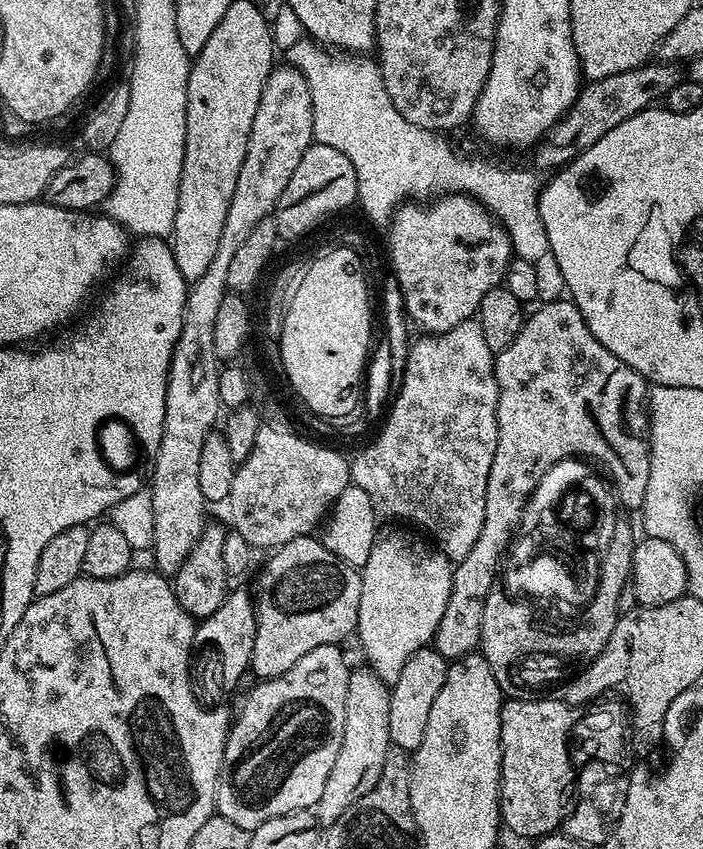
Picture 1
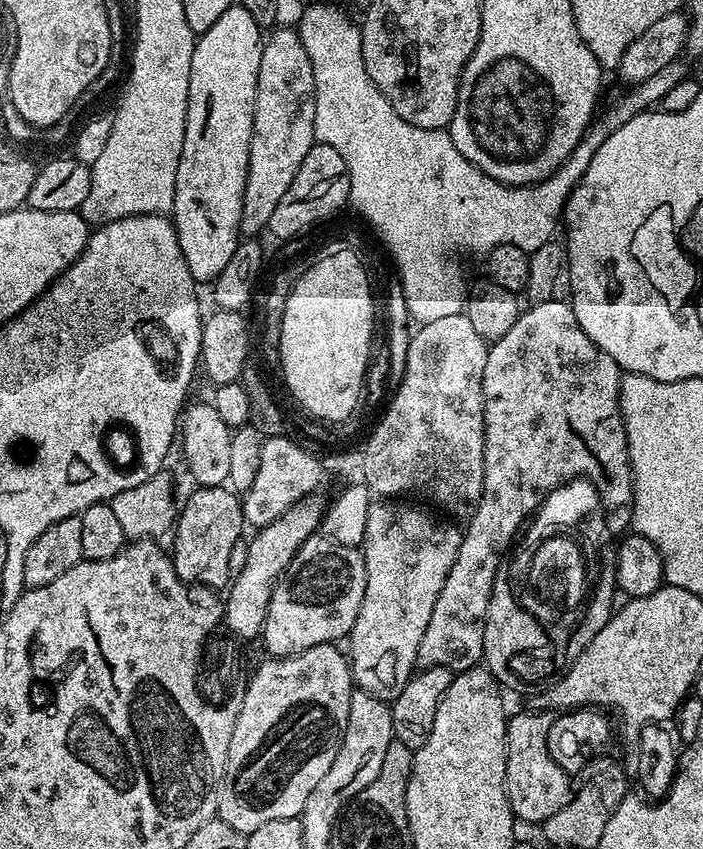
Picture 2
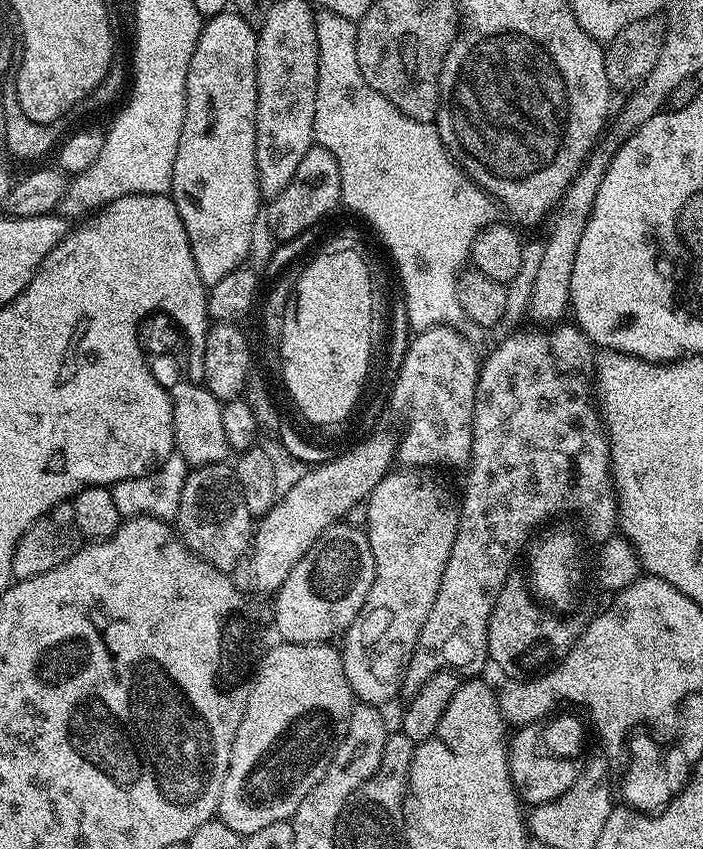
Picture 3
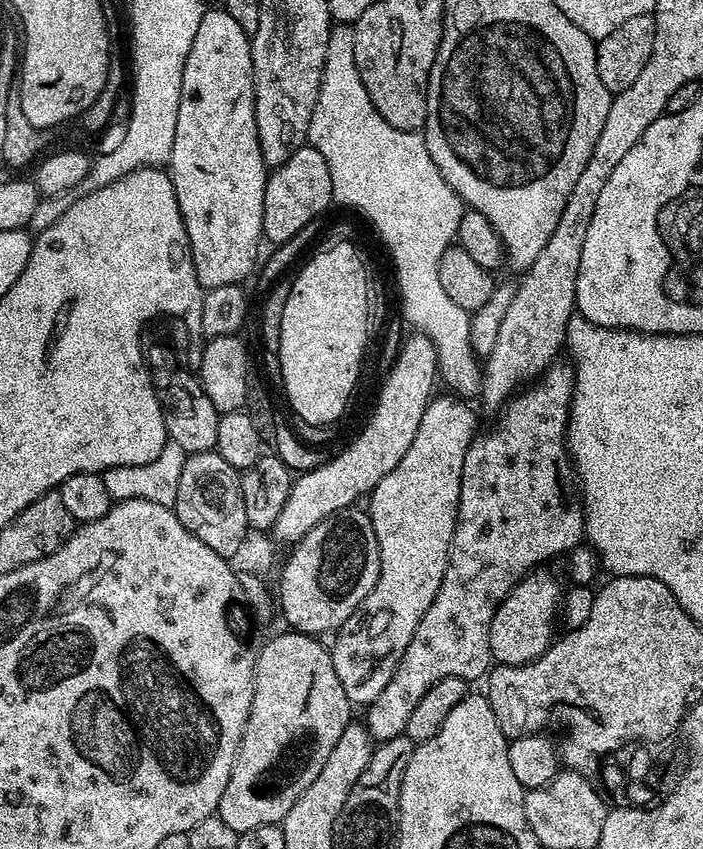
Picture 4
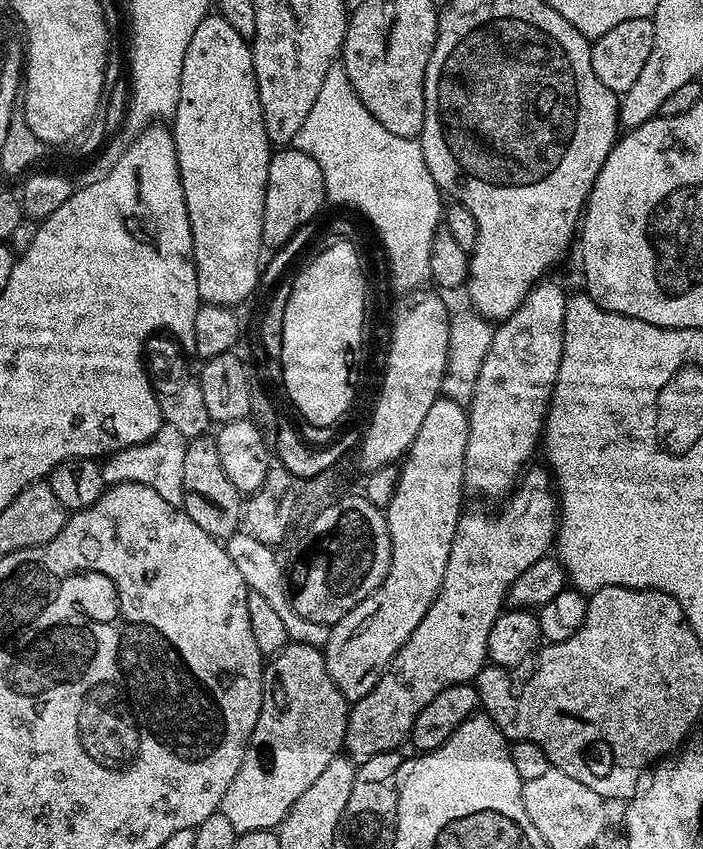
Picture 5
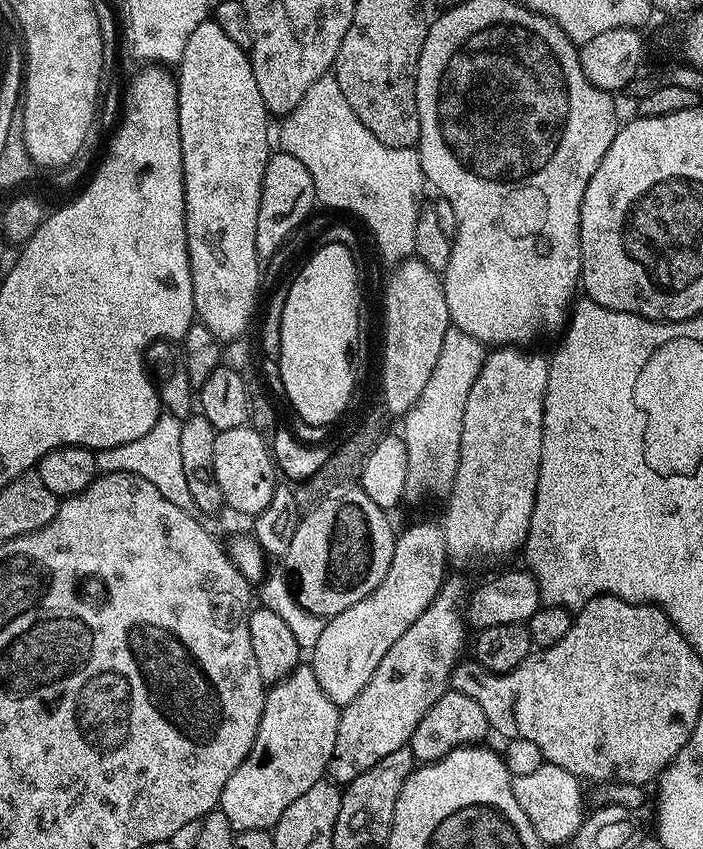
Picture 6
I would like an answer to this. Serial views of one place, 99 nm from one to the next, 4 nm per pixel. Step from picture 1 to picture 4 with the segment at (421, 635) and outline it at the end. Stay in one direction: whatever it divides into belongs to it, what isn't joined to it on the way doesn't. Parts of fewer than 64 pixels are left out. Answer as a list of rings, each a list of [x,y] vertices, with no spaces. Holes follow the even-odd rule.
[[[451,394],[443,395],[433,395],[426,406],[426,414],[422,414],[418,434],[414,434],[414,442],[410,442],[410,450],[402,454],[402,462],[398,462],[398,466],[394,466],[394,470],[390,470],[390,474],[386,474],[386,478],[372,489],[366,504],[374,534],[380,543],[380,577],[374,590],[366,594],[354,614],[350,614],[335,633],[336,641],[330,644],[338,682],[342,682],[342,690],[346,690],[346,698],[354,706],[370,705],[382,690],[386,690],[402,654],[406,654],[406,646],[410,646],[410,638],[414,638],[414,630],[418,630],[418,622],[422,622],[422,614],[430,610],[430,602],[434,602],[438,586],[442,586],[442,578],[448,569],[448,551],[456,529],[462,462],[466,458],[466,450],[478,435],[478,427],[469,401]]]

